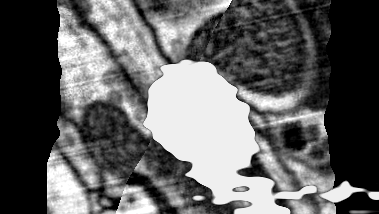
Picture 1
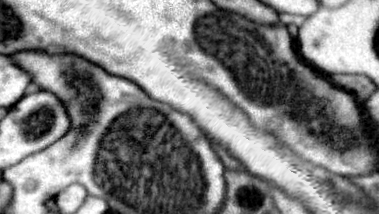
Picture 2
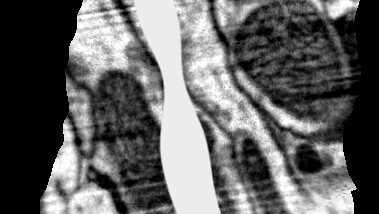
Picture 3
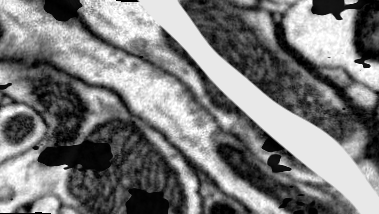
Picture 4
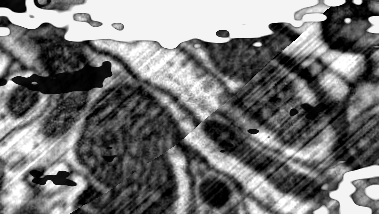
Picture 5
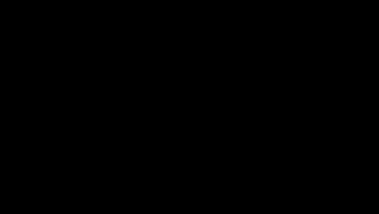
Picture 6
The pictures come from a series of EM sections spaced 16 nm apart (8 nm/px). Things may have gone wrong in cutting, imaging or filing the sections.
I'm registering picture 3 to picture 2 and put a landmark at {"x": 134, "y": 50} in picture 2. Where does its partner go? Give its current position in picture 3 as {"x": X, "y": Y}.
{"x": 187, "y": 18}

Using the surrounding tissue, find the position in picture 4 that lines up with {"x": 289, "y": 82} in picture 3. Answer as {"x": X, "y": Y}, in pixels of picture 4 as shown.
{"x": 153, "y": 180}

